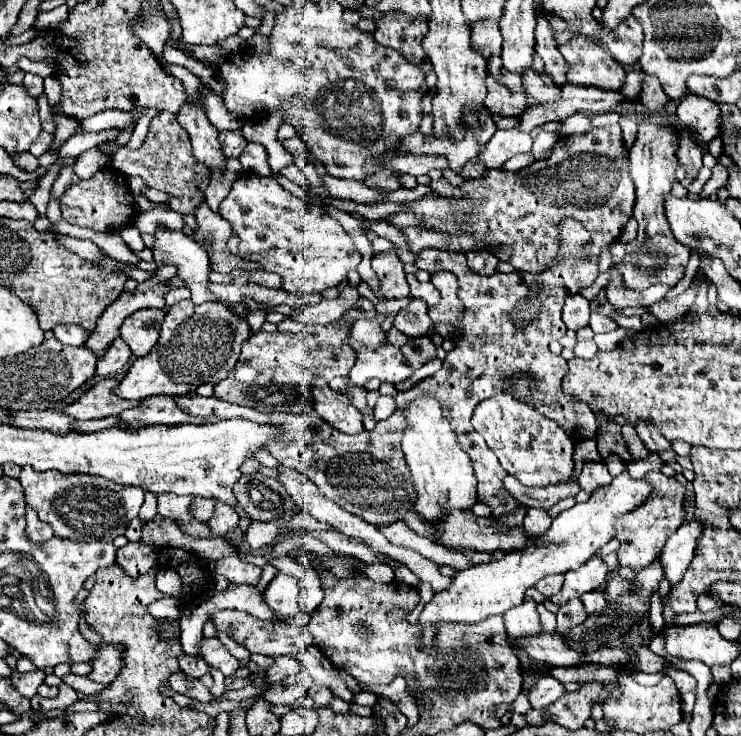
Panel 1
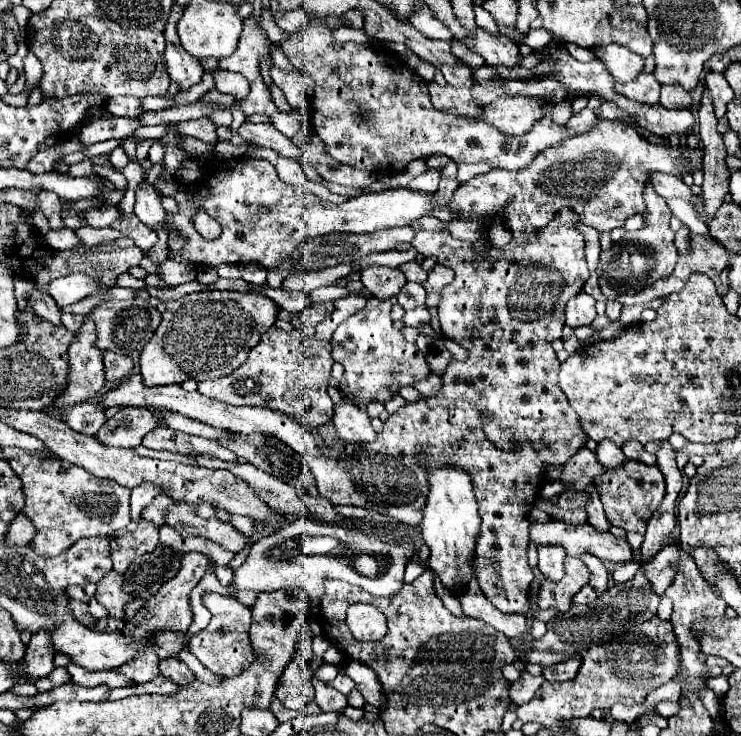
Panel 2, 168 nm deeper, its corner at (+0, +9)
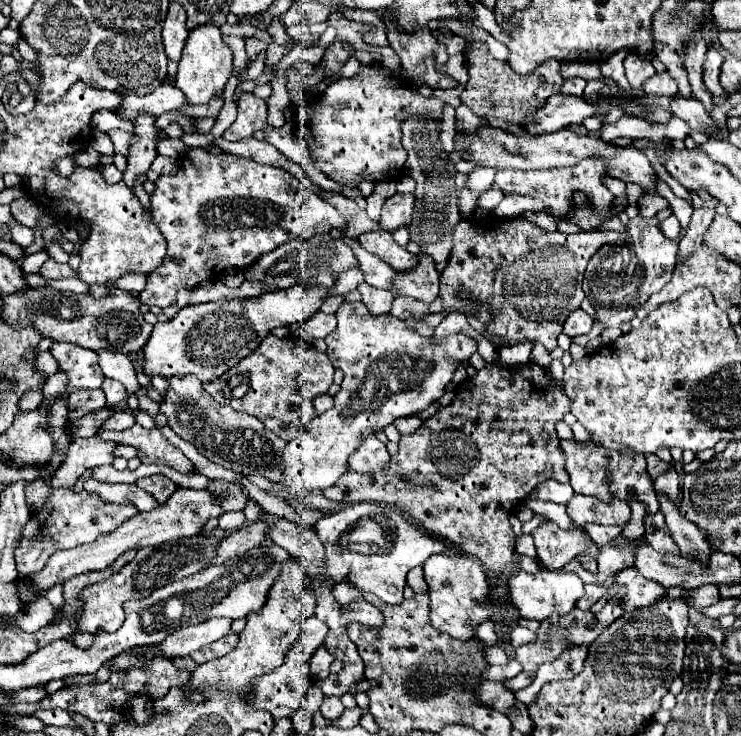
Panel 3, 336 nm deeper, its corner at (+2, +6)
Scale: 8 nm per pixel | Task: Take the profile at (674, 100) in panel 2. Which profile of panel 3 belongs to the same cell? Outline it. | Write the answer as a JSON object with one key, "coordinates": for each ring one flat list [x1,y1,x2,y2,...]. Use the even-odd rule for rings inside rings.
{"coordinates":[[676,95,671,99,670,107,673,114,683,119,693,131,710,137,718,129,702,103,693,97],[707,128,709,130,706,130]]}

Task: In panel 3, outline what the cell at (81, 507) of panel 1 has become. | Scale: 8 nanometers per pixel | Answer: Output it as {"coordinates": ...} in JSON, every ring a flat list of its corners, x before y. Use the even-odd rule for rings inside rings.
{"coordinates":[[51,488,45,504,39,510,33,510,31,520,21,530,21,544,15,552,17,572,21,576,39,572,55,550,75,548,77,544,95,540,99,534,109,534,135,514,137,514,135,508,105,502,95,492,87,490,75,492,75,488]]}

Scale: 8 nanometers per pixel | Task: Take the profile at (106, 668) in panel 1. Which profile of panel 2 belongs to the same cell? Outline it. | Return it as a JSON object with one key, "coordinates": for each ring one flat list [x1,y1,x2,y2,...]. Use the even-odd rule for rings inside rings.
{"coordinates":[[197,551,195,553,187,553,187,557,183,557,181,571,171,581,167,581,159,589,157,595,153,595,147,601,145,609,137,611,137,617,125,625,123,635,131,635,131,637,135,637,135,641,141,641,143,637,149,637,155,631,165,631,165,629,169,629,169,631,175,631,175,629,177,631,185,631,185,629,189,629,189,625,193,621,193,613,191,613,191,607,189,607,189,593,203,579,203,575,209,569,209,565,211,565,211,557,209,555,197,553]]}

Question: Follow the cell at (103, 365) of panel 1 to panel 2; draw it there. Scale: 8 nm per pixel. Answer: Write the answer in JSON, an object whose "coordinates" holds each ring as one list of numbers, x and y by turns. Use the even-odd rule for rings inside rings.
{"coordinates":[[103,353,103,365,105,365,105,379,113,383,127,379,133,369,133,361,127,355,115,353]]}

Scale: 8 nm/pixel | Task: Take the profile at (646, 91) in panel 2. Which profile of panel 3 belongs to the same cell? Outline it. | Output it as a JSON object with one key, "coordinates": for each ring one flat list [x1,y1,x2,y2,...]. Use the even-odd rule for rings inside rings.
{"coordinates":[[663,72,663,74,655,74,649,80,645,80,641,90,645,96,667,96,667,98,671,98,677,94,677,84,667,72]]}

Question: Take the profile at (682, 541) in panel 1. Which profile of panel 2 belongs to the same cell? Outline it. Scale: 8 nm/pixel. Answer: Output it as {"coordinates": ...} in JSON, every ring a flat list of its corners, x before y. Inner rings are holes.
{"coordinates":[[667,545,663,547,647,565,645,565,645,577,651,583,651,589,661,597,665,593,665,589,673,583,675,577,675,569,673,563,677,561,679,551,675,545]]}

